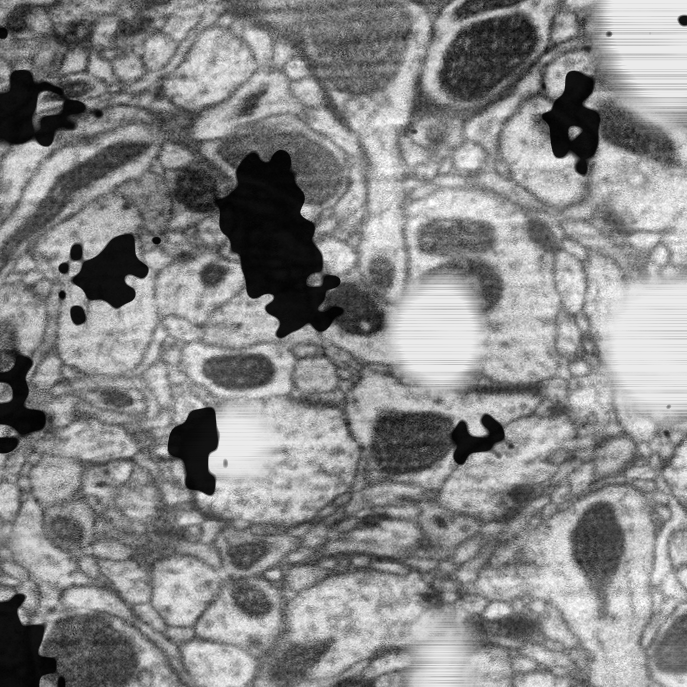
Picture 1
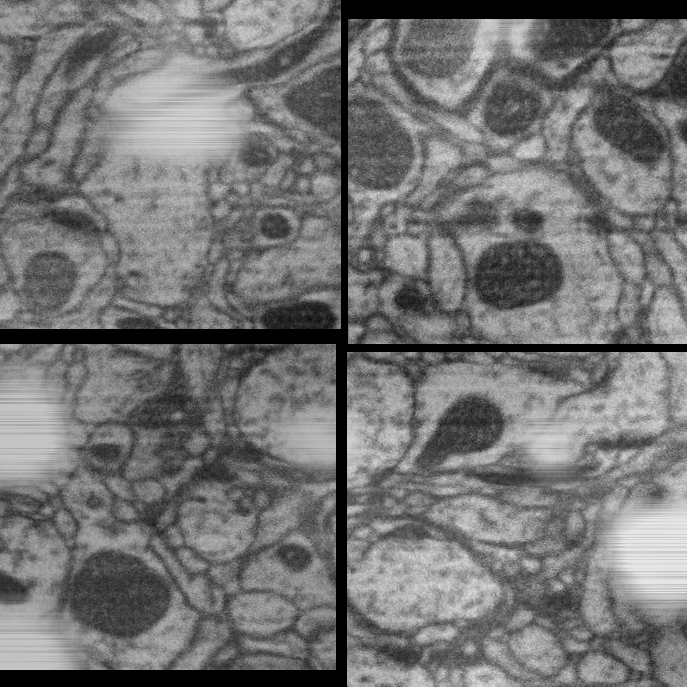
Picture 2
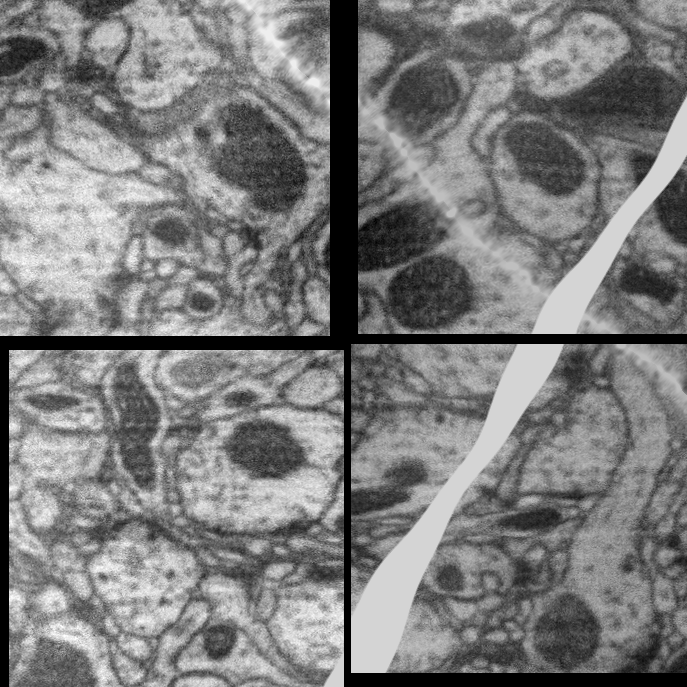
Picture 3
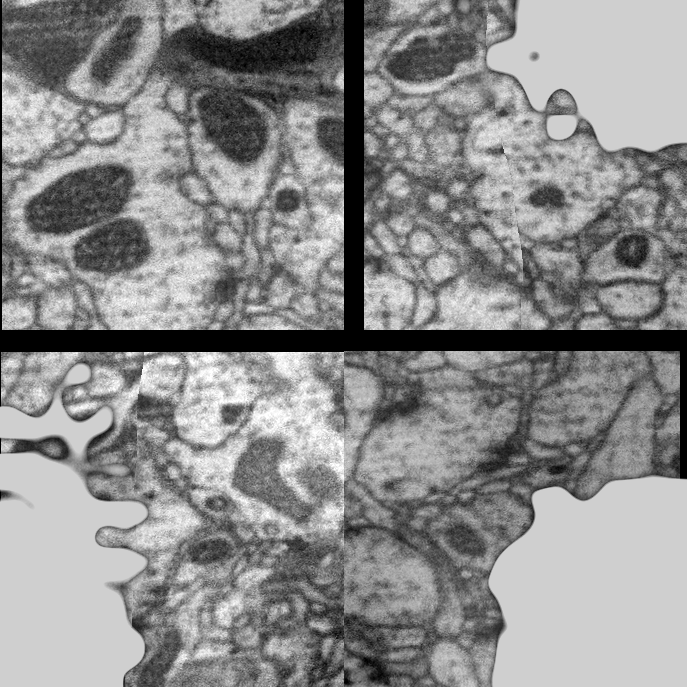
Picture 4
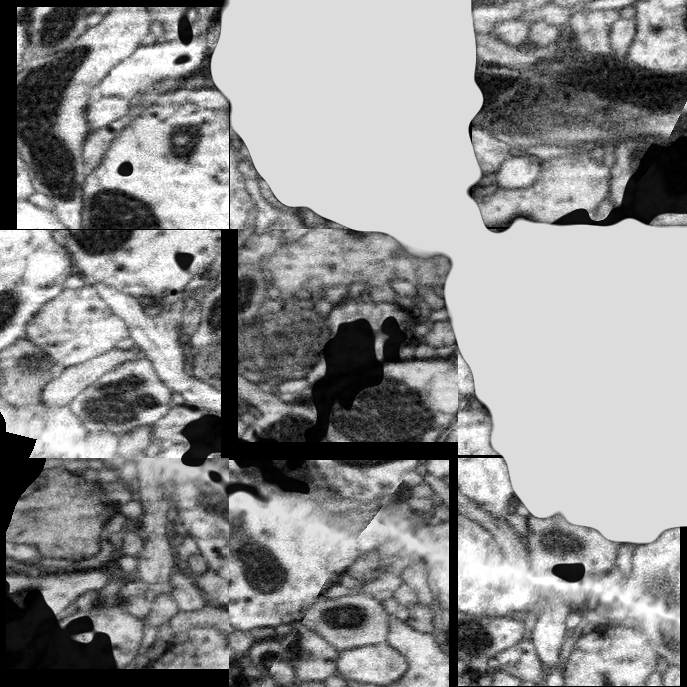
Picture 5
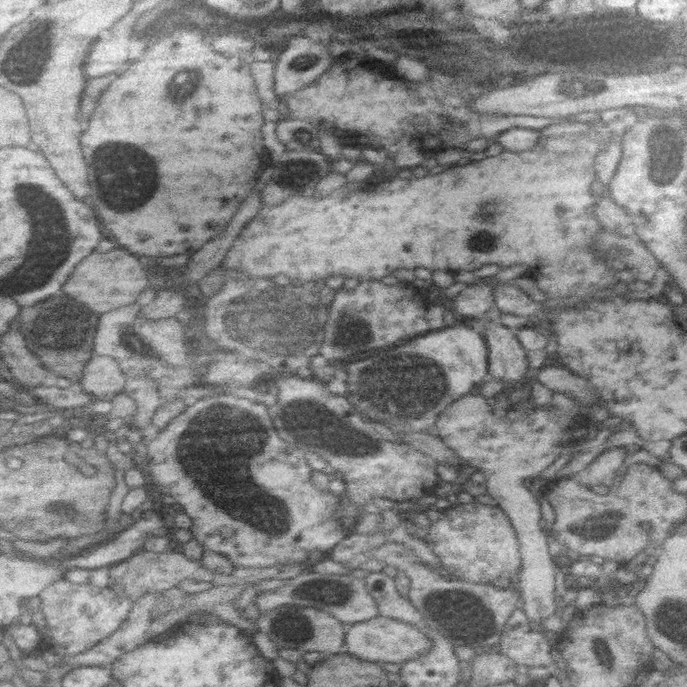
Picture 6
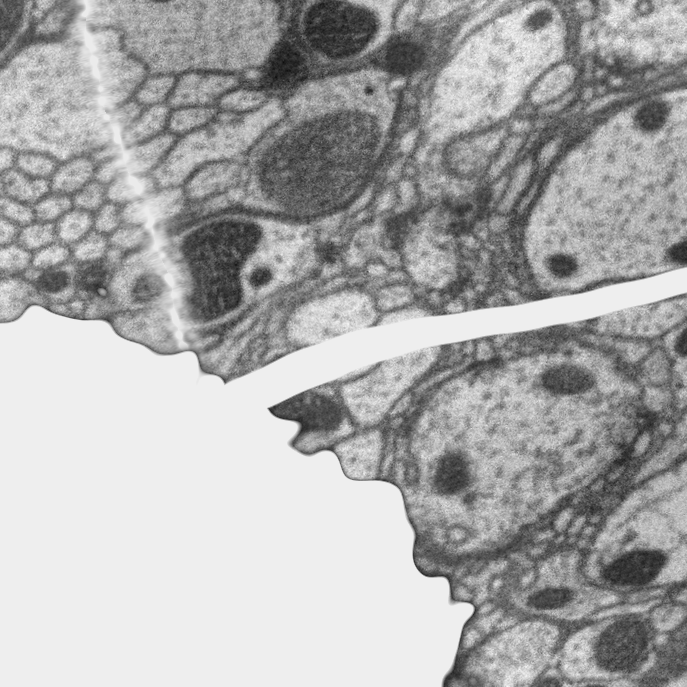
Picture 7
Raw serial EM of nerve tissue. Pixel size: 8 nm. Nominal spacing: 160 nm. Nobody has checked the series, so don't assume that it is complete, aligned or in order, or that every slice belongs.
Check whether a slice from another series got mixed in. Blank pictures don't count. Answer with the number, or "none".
7

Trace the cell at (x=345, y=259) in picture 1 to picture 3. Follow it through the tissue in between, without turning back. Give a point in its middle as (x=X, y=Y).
(x=322, y=305)

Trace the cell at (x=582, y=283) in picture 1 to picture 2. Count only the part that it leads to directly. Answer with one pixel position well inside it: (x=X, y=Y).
(x=629, y=258)

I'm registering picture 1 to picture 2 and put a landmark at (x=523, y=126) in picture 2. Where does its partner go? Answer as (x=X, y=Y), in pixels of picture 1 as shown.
(x=455, y=136)

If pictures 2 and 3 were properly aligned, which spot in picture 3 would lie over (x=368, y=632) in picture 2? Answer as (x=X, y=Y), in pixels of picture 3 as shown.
(x=283, y=680)

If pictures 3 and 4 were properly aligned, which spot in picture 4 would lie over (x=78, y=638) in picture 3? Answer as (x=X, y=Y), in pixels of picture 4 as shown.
(x=486, y=284)

